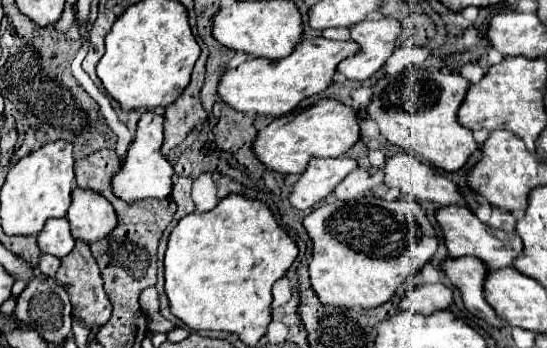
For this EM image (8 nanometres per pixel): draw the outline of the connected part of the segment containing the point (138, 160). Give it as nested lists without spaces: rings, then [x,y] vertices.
[[[143,112],[141,120],[137,124],[135,140],[127,152],[127,158],[119,170],[119,174],[113,178],[113,190],[119,198],[133,202],[143,198],[165,198],[173,190],[173,168],[161,154],[161,142],[163,142],[163,116],[157,112]]]

